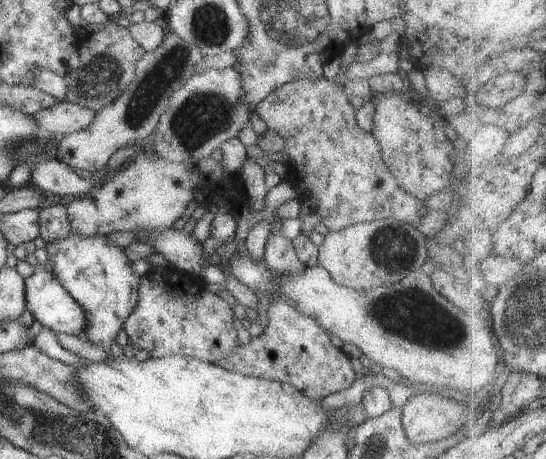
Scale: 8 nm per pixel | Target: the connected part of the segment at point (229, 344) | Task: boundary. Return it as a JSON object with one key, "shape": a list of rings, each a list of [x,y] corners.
{"shape":[[[154,267],[140,278],[137,292],[134,309],[123,323],[124,333],[134,353],[144,349],[152,359],[179,355],[214,364],[228,356],[238,345],[236,330],[232,324],[235,318],[232,306],[222,300],[218,294],[205,290],[199,277],[174,268]]]}

